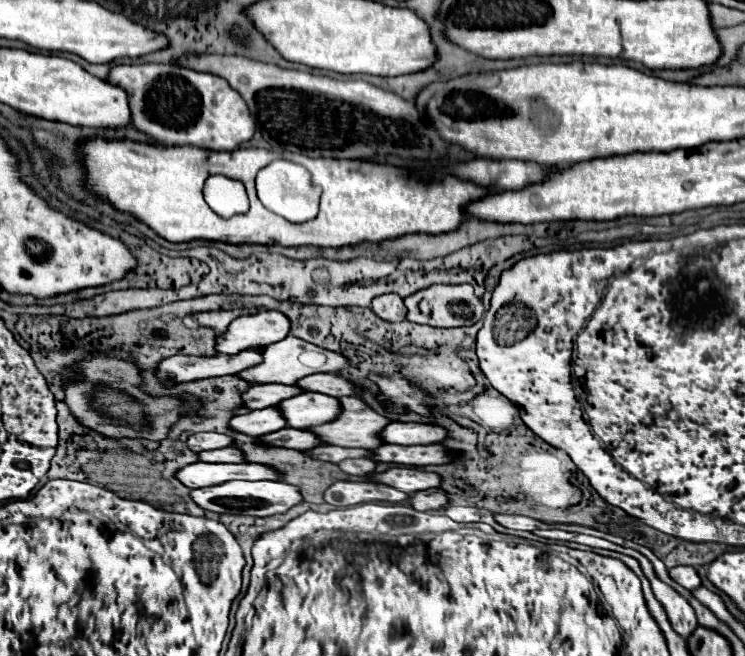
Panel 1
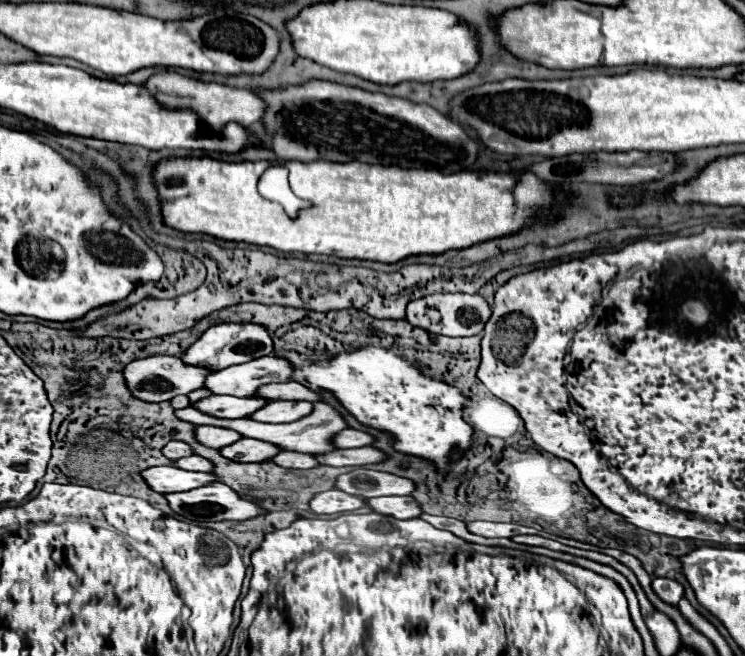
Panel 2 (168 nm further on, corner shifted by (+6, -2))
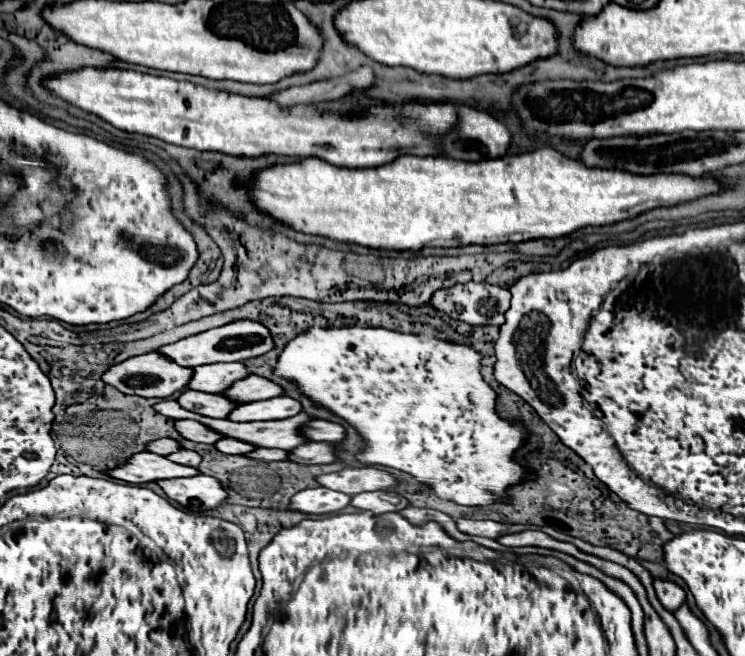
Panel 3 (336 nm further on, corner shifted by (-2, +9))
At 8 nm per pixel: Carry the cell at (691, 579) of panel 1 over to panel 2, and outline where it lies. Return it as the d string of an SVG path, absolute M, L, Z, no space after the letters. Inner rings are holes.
M653 578L653 590L669 604L677 604L683 596L683 586L671 578Z

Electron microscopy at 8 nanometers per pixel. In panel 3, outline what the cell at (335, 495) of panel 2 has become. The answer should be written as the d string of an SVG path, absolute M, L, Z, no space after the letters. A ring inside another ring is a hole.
M313 487L299 491L291 497L291 503L287 505L289 511L299 511L305 515L325 515L335 513L347 507L351 501L349 495L341 495L339 491L331 491L325 487Z

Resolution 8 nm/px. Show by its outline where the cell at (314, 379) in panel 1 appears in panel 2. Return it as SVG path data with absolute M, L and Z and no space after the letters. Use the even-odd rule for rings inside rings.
M283 382L283 384L261 386L257 396L269 398L269 400L309 400L309 402L319 400L319 394L315 390L311 390L309 386L299 384L299 382Z

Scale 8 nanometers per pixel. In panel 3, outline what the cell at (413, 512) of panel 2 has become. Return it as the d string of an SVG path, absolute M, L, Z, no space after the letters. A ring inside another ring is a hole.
M375 491L375 493L361 493L351 497L351 505L359 511L371 511L373 515L383 515L391 511L401 511L407 507L407 499L389 493L389 491Z

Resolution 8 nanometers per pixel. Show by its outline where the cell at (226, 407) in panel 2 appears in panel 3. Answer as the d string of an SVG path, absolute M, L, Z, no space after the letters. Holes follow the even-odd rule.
M185 389L177 403L187 409L187 411L193 411L193 413L199 413L199 415L205 415L205 417L227 417L229 411L235 407L229 399L223 399L221 393L213 395L213 393L197 393L197 391L189 391Z

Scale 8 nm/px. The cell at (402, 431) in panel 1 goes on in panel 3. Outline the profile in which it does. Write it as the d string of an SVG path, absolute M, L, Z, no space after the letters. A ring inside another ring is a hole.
M307 421L299 429L299 433L309 441L317 441L317 443L335 443L345 437L345 429L339 423L331 423L331 421Z

